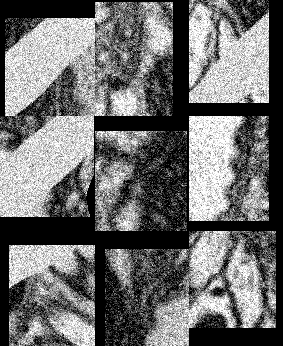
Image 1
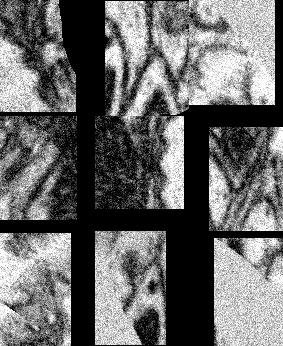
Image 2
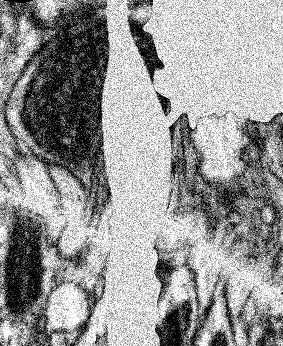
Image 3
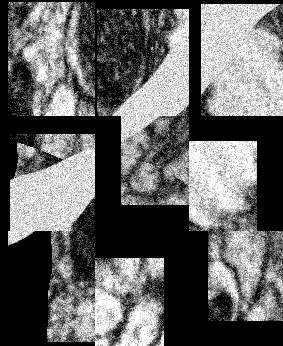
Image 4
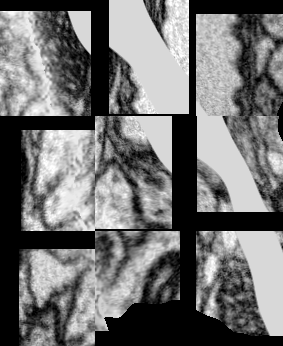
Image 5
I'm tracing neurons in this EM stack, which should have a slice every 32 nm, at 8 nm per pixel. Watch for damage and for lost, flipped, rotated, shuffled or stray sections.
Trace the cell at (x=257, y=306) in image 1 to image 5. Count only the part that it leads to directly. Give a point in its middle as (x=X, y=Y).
(x=111, y=192)

